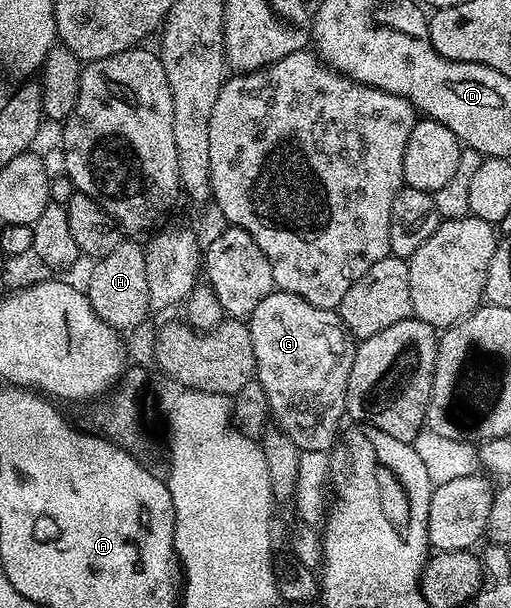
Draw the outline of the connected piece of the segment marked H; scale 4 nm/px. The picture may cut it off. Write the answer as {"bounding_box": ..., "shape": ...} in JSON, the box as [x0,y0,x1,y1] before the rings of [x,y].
{"bounding_box":[84,239,151,331],"shape":[[[134,239],[122,240],[111,253],[97,258],[93,262],[94,270],[90,273],[90,282],[84,285],[84,292],[92,305],[92,311],[96,311],[96,315],[100,315],[104,323],[119,331],[136,328],[145,319],[146,313],[151,312],[145,270],[145,248],[130,240]]]}

